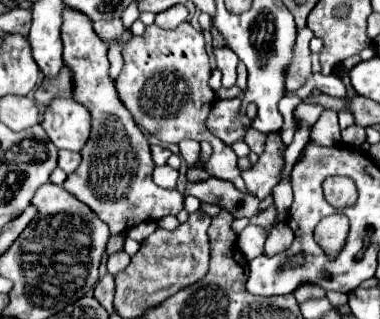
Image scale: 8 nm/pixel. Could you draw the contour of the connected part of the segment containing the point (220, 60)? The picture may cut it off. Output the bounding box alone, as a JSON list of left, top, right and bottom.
[213,45,239,89]

